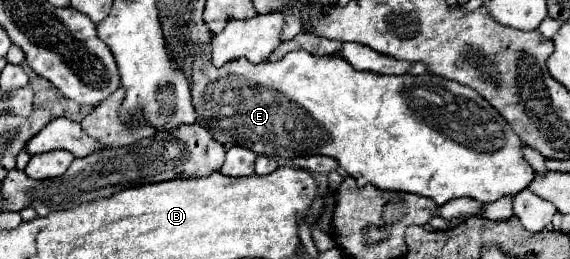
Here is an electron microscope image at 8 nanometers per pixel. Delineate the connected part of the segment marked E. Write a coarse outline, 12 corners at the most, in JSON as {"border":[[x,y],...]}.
{"border":[[194,54],[222,146],[332,156],[440,206],[518,194],[520,138],[434,72]]}

